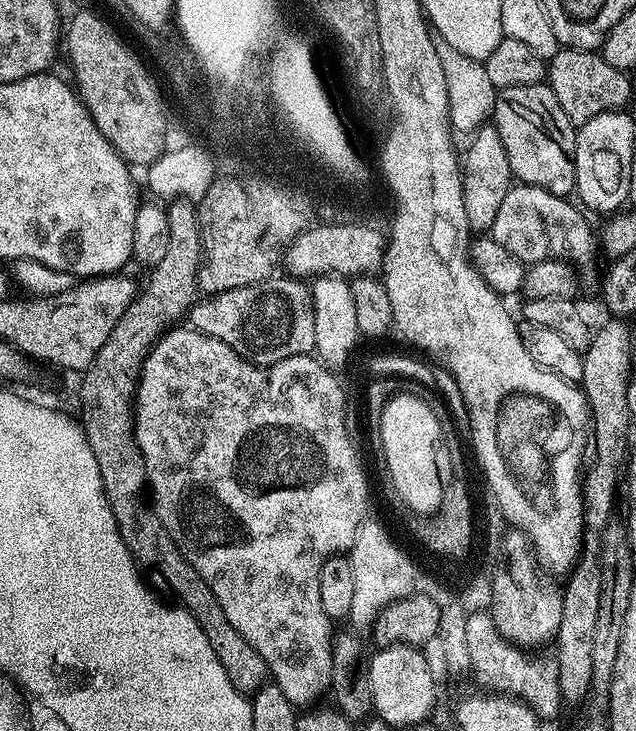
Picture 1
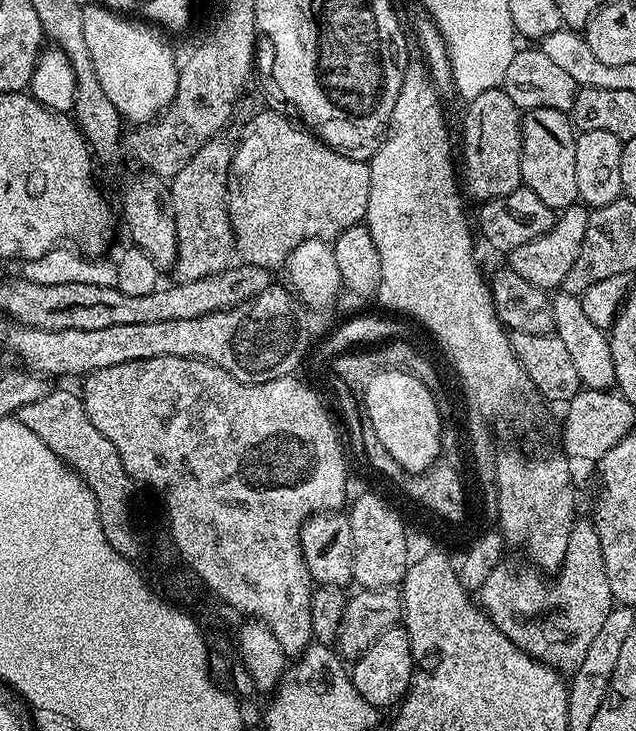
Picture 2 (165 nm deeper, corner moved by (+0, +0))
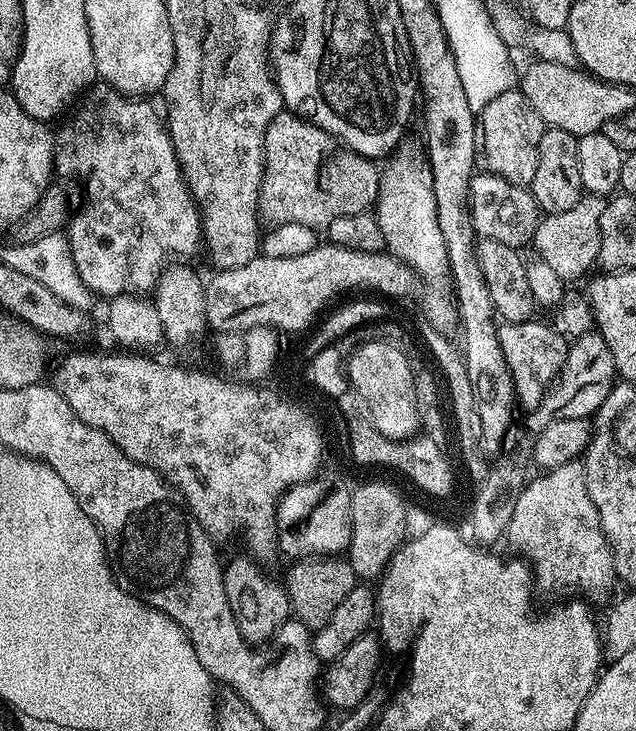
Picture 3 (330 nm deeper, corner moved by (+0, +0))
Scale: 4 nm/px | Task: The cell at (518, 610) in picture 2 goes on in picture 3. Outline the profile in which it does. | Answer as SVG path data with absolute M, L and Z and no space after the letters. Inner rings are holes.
M583 459L571 460L566 462L566 466L558 466L557 468L550 468L541 471L540 476L536 476L525 483L522 494L518 494L518 502L514 505L514 518L510 518L510 526L506 533L507 543L512 543L516 548L525 548L530 555L536 559L534 563L535 577L544 584L557 584L562 591L568 592L564 594L575 594L580 598L592 598L588 596L604 596L611 590L615 584L618 584L618 577L616 574L616 567L614 566L614 554L610 542L606 538L606 534L602 530L602 522L598 518L598 510L594 506L594 502L590 502L590 490L586 490L586 470L584 469Z

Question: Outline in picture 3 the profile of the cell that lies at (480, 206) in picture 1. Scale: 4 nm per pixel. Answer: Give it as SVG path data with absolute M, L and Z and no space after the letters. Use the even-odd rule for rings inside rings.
M513 90L498 94L494 102L478 113L478 156L483 171L506 178L518 186L528 188L538 170L538 152L546 131L544 119L526 102L523 92Z

